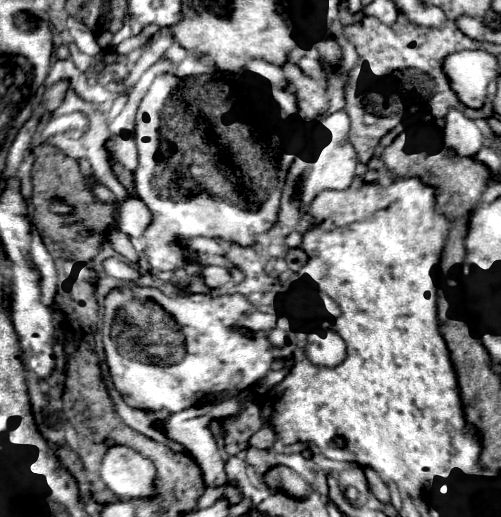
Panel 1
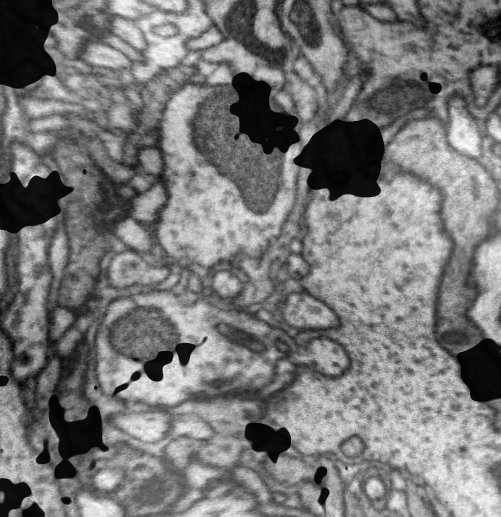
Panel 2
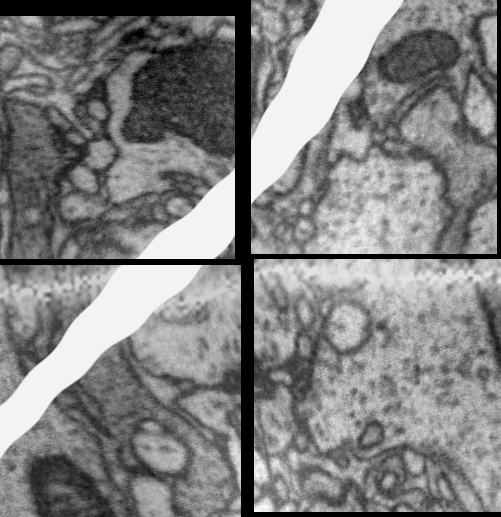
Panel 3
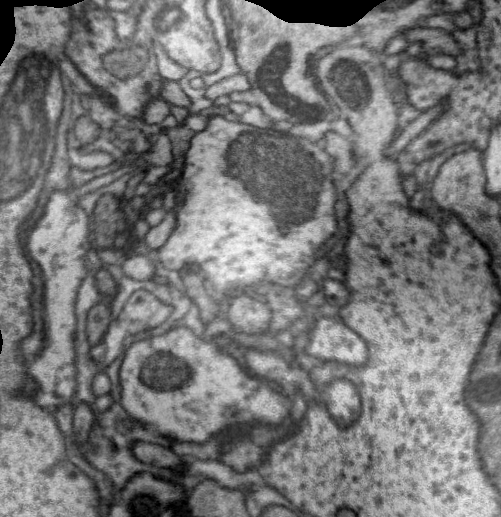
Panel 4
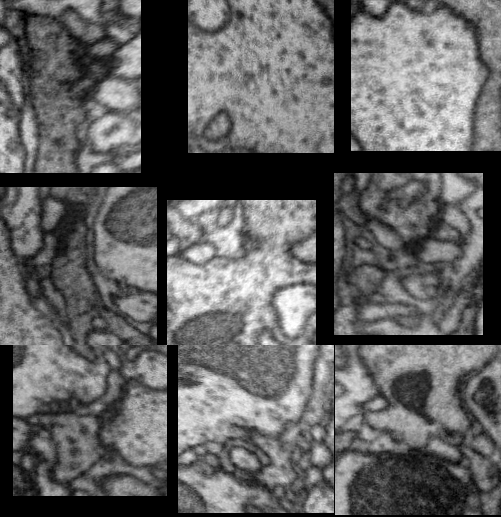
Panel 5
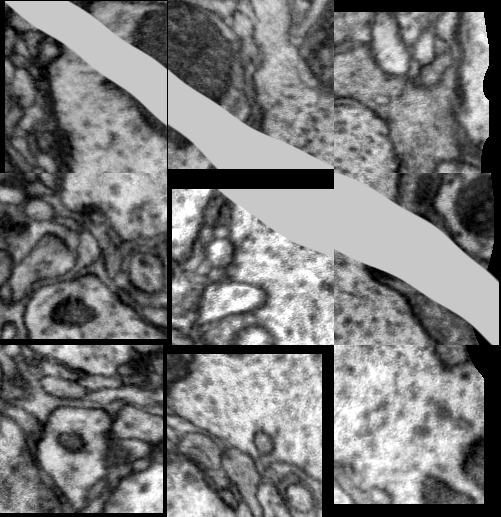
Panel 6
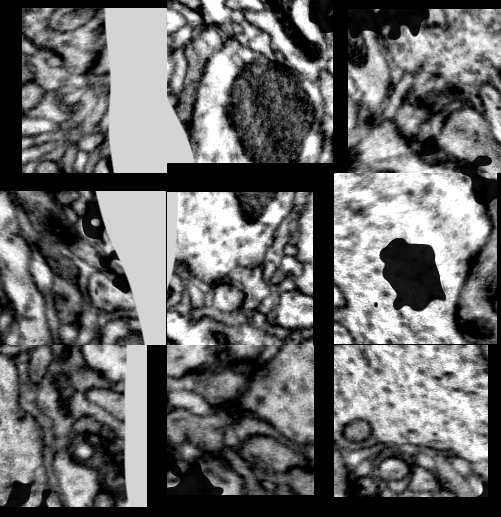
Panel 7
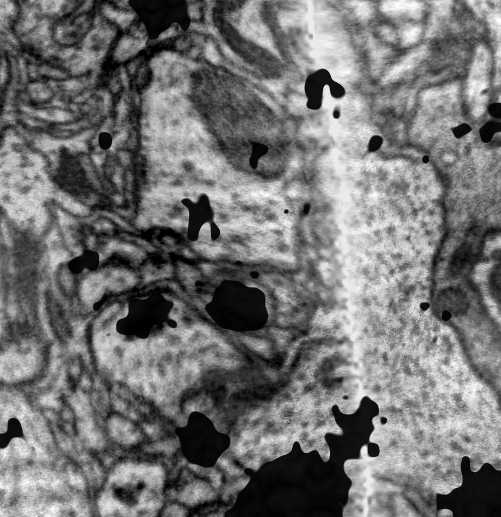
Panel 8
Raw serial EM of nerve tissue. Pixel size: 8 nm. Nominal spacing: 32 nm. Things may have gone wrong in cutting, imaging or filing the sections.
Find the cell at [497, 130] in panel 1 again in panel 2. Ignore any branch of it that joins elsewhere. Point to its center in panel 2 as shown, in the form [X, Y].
[497, 132]

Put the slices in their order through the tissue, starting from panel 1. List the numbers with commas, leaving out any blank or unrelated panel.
1, 3, 5, 2, 7, 4, 6, 8

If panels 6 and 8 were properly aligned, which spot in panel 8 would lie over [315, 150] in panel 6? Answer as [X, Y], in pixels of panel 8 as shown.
[361, 231]

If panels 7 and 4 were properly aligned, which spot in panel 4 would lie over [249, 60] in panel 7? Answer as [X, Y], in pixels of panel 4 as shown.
[235, 134]

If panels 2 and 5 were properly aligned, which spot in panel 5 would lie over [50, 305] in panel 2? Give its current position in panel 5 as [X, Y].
[44, 196]

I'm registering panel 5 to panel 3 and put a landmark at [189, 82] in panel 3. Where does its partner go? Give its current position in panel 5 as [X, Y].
[398, 497]

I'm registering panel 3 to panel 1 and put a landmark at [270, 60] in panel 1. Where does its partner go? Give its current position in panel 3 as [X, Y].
[230, 22]

